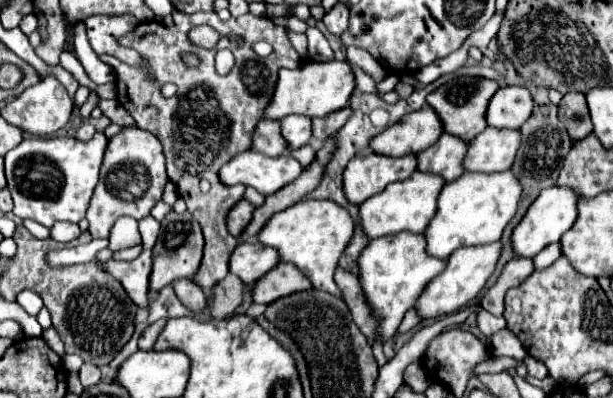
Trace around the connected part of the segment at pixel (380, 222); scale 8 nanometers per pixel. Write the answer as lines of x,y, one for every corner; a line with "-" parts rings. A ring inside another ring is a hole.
414,172
404,182
388,184
384,192
360,204
360,216
362,216
362,226
366,234
370,238
378,238
378,236
388,236
388,234
396,234
402,230
416,232
416,234
424,232
438,208
436,200
438,200
438,192
442,190
442,186
444,186
442,176
430,174
430,172

